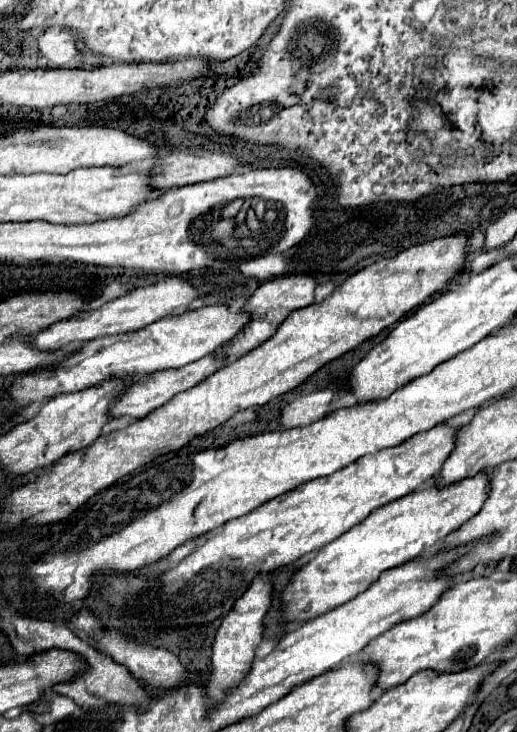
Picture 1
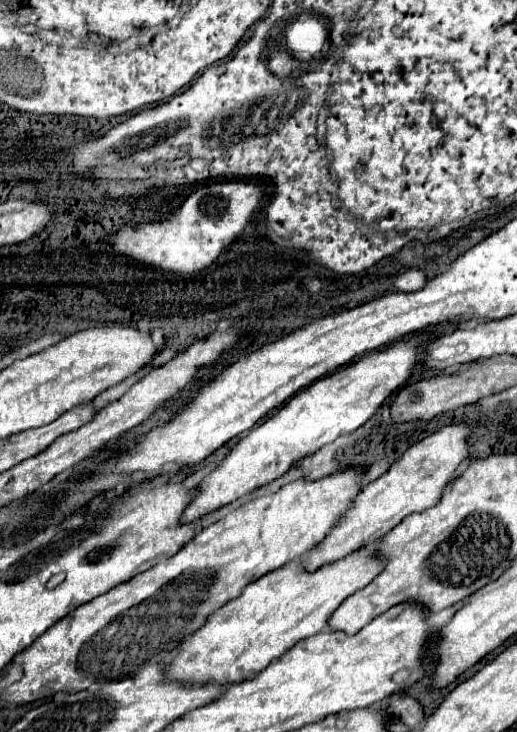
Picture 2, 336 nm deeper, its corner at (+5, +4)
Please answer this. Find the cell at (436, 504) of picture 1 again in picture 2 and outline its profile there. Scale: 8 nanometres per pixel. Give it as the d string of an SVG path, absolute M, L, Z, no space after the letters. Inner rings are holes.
M360 547L340 561L318 567L314 573L308 573L302 559L266 573L250 583L240 597L228 601L218 613L212 613L210 621L182 643L180 653L166 669L170 671L170 679L238 683L248 679L248 673L260 673L272 659L282 657L298 641L320 633L340 603L382 573L384 565L384 557L374 547Z

